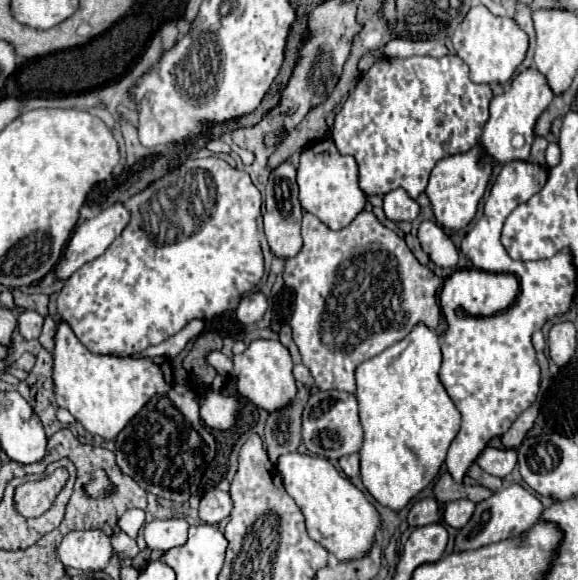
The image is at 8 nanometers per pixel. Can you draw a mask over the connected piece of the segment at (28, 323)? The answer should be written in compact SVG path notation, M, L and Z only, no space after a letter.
M23 310L19 316L17 316L17 322L21 326L21 334L29 340L35 332L39 334L41 332L41 326L43 326L43 316L35 310Z

